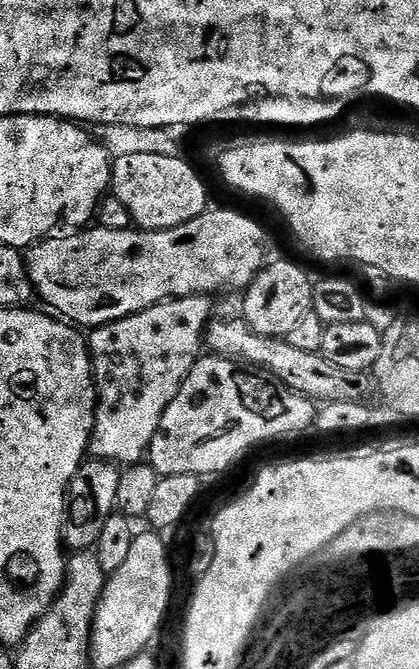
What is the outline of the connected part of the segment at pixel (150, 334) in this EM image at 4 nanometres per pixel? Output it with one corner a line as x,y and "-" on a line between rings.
207,296
164,300
113,324
91,329
87,342
92,353
92,375
96,377
96,422
90,452
95,459
109,460
117,466
139,464
145,459
162,414
166,414
166,406
178,398
178,390
182,390
190,370
202,355
206,344
204,335
213,315
212,302

